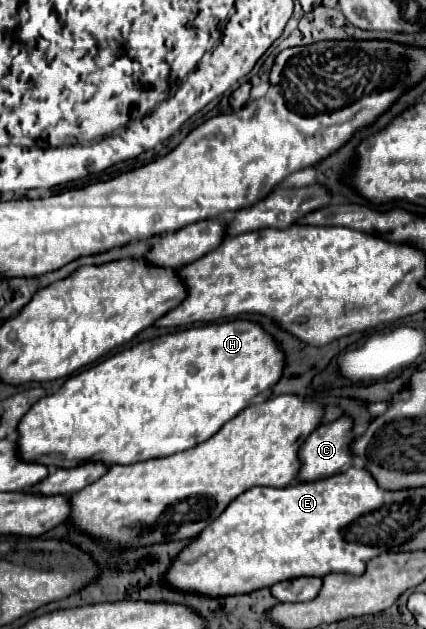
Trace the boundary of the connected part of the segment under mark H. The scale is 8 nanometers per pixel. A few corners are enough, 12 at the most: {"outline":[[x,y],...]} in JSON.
{"outline":[[254,321],[166,333],[20,419],[26,463],[130,465],[274,387]]}

